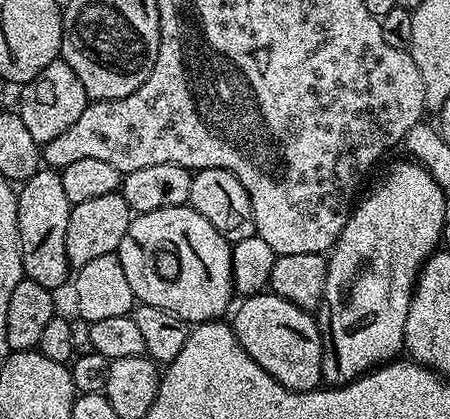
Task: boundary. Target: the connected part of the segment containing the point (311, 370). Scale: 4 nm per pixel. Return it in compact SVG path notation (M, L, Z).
M270 290L254 292L243 297L240 305L235 305L230 316L230 323L242 350L266 370L282 386L286 386L292 392L315 392L321 387L322 381L322 338L320 337L320 325L313 313L294 306L294 302L286 302L286 298L274 295Z

